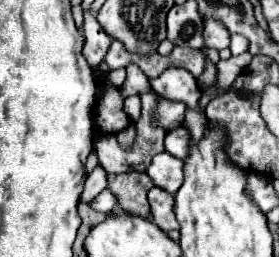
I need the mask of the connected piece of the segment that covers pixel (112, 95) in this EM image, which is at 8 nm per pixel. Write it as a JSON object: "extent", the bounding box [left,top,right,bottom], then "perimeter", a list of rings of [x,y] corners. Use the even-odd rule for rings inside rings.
{"extent":[94,88,130,136],"perimeter":[[[100,88],[98,102],[94,106],[94,130],[96,136],[116,134],[130,124],[130,118],[122,110],[122,96],[118,88]]]}

